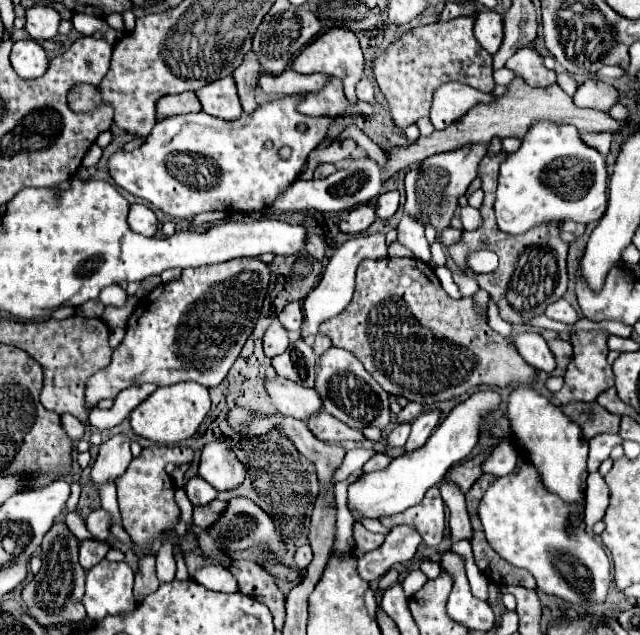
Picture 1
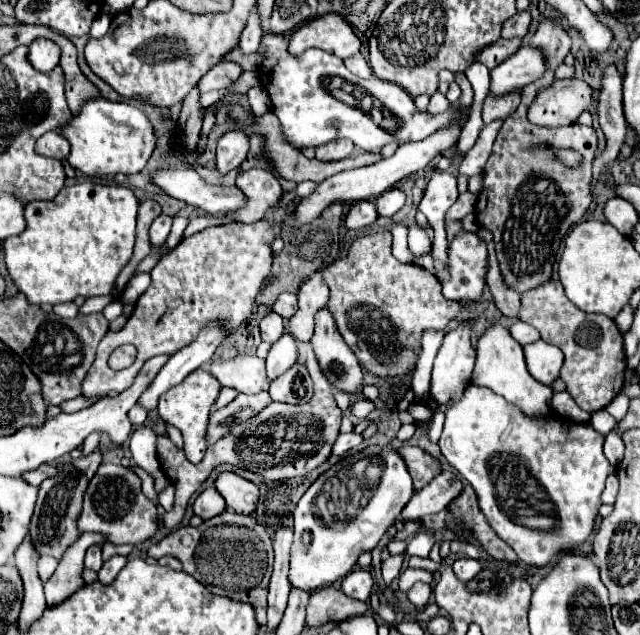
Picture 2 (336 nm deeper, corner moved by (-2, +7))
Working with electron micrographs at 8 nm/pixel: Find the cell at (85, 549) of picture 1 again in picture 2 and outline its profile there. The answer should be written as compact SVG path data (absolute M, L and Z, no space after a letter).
M92 545L92 547L88 547L88 551L86 551L86 559L84 559L84 565L86 565L88 569L100 571L100 567L102 567L102 555L100 555L100 545Z

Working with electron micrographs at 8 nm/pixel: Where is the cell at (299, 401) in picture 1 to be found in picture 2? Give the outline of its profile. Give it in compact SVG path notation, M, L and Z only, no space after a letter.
M240 355L230 361L212 361L208 371L226 387L236 389L238 393L260 393L268 389L270 381L266 375L264 359L256 355Z

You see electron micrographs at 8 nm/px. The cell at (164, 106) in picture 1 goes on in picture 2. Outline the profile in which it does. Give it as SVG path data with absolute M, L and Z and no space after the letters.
M222 61L202 77L202 81L198 83L198 89L200 93L228 89L240 77L240 73L242 73L242 67L238 63Z

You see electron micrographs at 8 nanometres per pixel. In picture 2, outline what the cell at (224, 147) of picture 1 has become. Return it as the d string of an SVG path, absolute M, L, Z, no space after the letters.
M104 97L82 105L80 113L62 129L72 151L68 163L86 175L134 175L140 173L156 149L156 131L150 119L128 103L112 103Z

